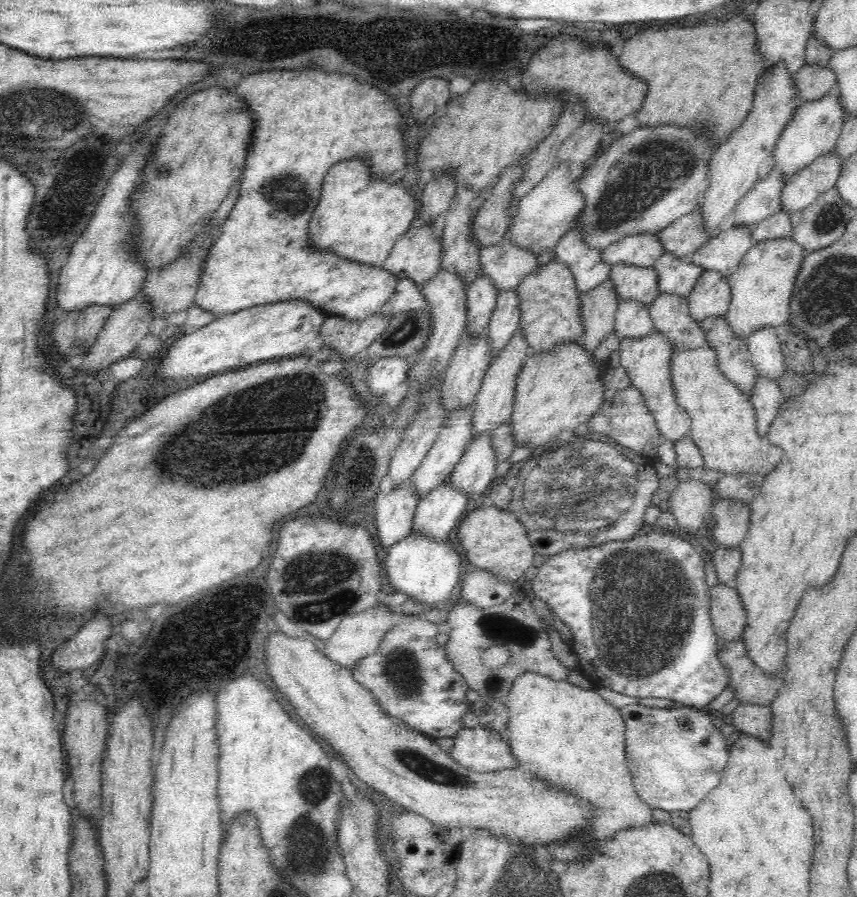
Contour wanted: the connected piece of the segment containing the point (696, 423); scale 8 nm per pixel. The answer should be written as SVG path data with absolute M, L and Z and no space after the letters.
M708 343L697 349L676 349L670 360L670 379L674 385L674 394L678 405L686 409L691 418L689 435L700 449L704 464L710 469L718 469L720 474L730 473L762 473L766 476L782 458L782 448L768 441L766 436L760 437L756 430L756 413L750 396L740 393L740 389L728 380L716 361L716 351Z

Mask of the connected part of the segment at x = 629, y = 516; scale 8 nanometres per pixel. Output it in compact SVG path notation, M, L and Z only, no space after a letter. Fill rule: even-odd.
M583 436L569 443L548 446L528 458L522 472L518 474L516 488L514 484L508 509L527 529L534 553L554 557L562 550L582 550L636 536L639 530L646 527L646 508L652 505L652 497L658 486L658 473L651 457L634 452L622 455L622 450L618 450L614 442Z

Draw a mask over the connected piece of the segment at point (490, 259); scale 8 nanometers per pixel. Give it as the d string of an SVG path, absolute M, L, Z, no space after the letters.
M508 238L480 249L480 272L486 273L498 287L498 293L516 289L536 267L538 255L530 249L510 243Z

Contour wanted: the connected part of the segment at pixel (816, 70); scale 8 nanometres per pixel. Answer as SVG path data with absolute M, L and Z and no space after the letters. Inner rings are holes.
M802 66L793 76L798 89L799 106L806 102L822 100L836 89L837 79L829 66Z

